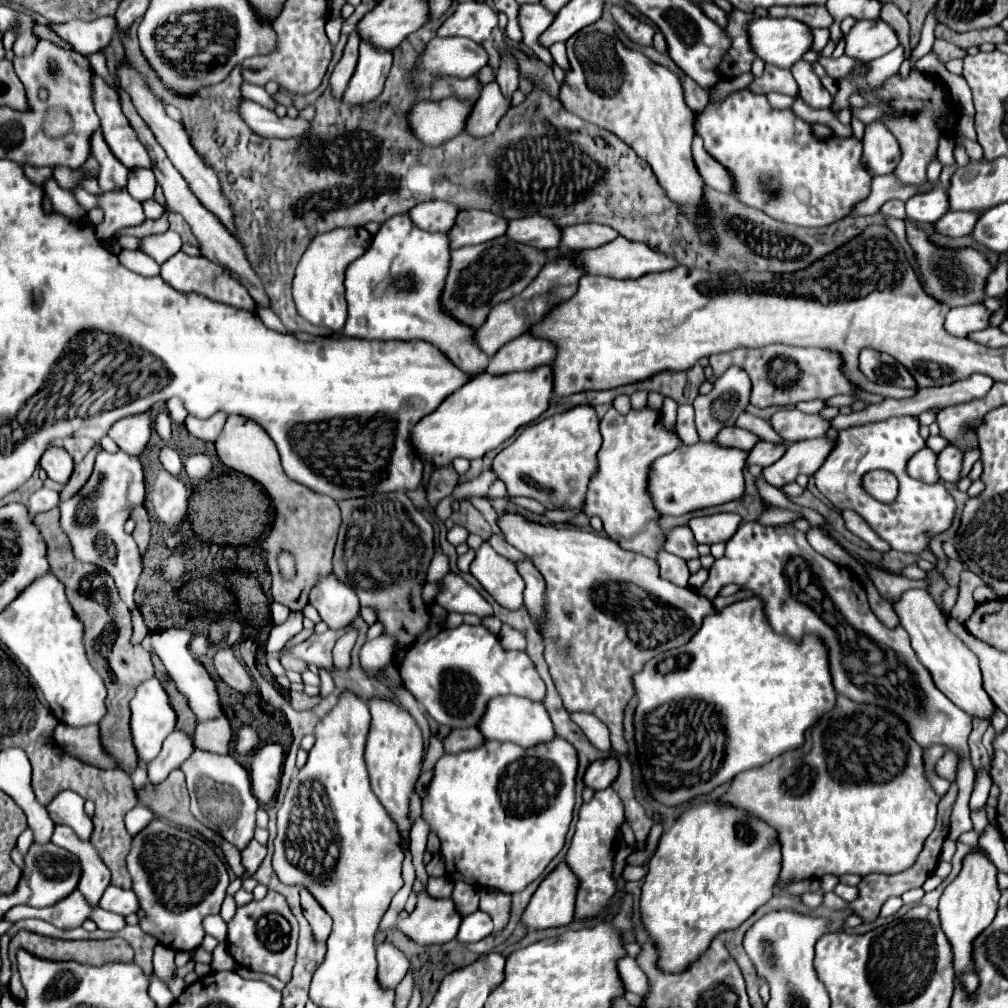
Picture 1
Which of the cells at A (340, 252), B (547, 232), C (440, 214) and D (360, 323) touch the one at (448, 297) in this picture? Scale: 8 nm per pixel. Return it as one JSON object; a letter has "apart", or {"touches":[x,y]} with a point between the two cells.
{"A":"apart","B":{"touches":[521,243]},"C":"apart","D":{"touches":[439,299]}}

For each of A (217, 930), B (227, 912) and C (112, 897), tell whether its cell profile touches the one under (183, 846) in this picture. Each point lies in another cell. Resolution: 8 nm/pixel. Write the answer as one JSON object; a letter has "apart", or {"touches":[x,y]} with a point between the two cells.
{"A":{"touches":[204,918]},"B":{"touches":[221,904]},"C":{"touches":[136,897]}}

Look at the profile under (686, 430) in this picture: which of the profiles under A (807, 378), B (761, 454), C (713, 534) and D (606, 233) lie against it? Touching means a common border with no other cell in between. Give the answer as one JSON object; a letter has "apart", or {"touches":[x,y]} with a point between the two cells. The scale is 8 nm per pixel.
{"A":"apart","B":"apart","C":"apart","D":"apart"}

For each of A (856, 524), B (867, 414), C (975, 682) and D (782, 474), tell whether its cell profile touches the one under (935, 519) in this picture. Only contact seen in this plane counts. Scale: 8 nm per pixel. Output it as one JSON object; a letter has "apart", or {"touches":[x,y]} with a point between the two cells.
{"A":{"touches":[868,525]},"B":{"touches":[878,421]},"C":"apart","D":{"touches":[825,459]}}

